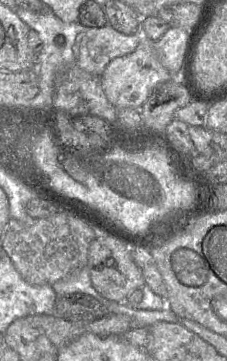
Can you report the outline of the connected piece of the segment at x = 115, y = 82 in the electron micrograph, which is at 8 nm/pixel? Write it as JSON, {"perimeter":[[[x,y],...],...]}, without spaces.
{"perimeter":[[[142,18],[139,30],[134,35],[140,37],[140,43],[135,51],[113,59],[100,76],[102,89],[116,109],[140,108],[158,85],[173,79],[170,72],[161,64],[154,42],[143,33]]]}

